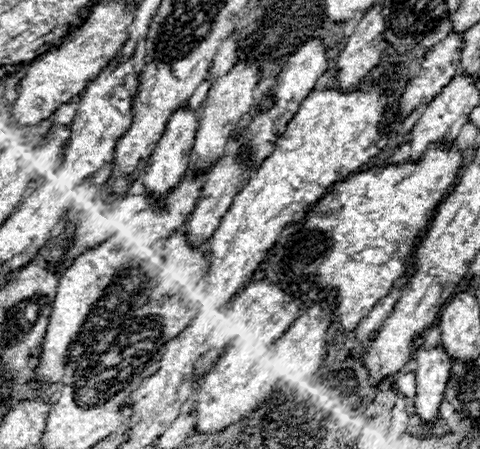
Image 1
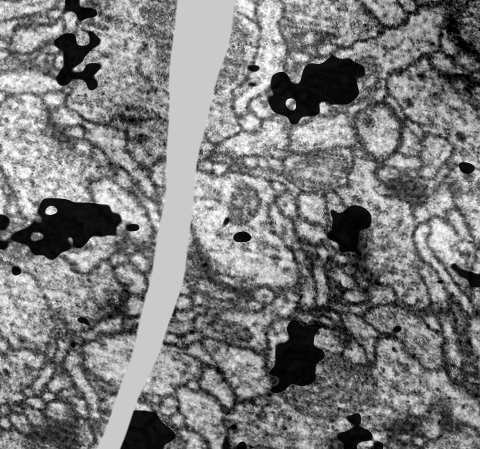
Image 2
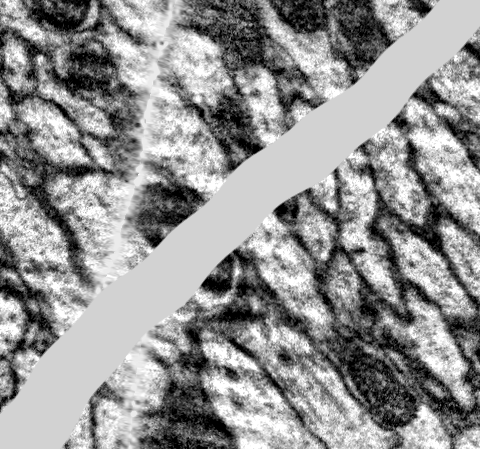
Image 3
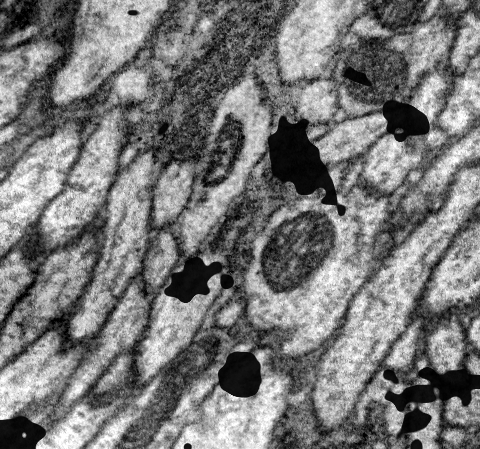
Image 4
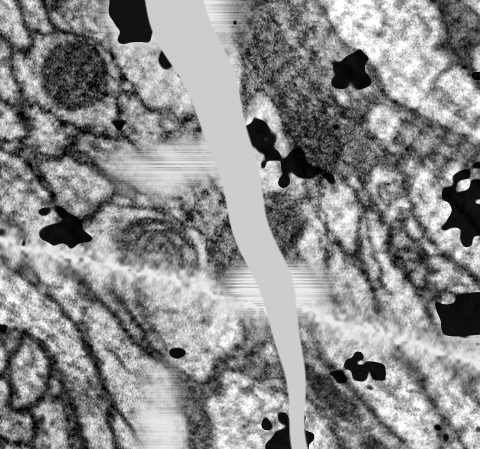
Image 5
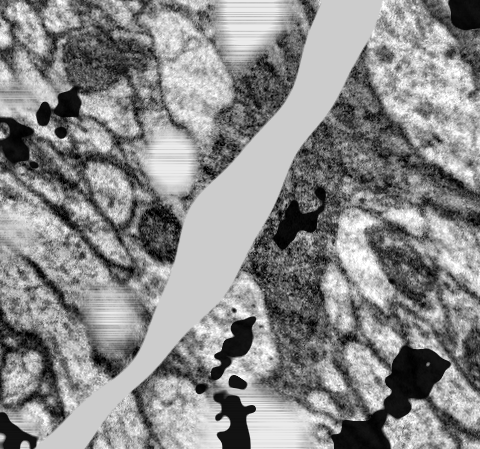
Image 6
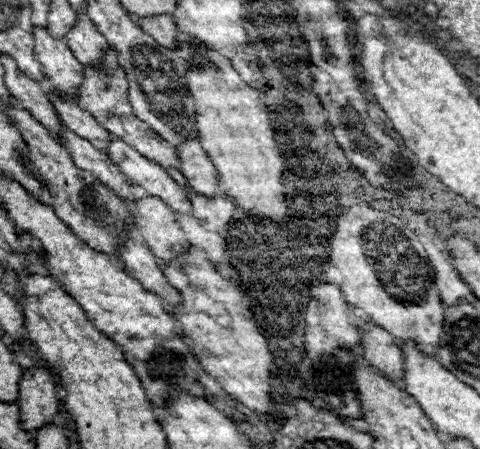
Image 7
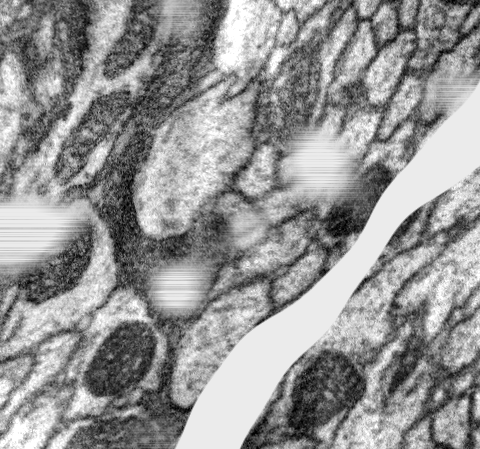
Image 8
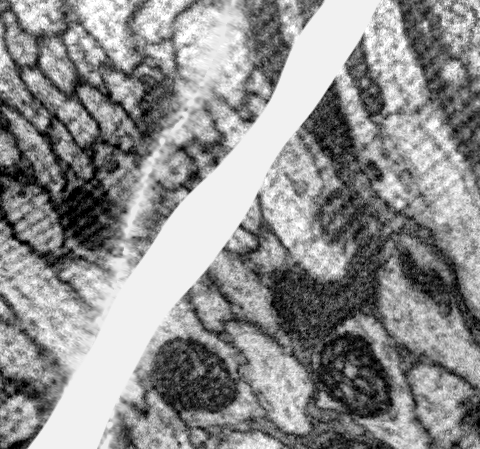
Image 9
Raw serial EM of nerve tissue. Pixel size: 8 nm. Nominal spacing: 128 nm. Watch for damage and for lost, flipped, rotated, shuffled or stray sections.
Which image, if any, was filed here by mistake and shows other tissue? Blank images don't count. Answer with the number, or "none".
2

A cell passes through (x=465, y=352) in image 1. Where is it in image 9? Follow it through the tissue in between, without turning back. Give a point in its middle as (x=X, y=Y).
(x=16, y=414)

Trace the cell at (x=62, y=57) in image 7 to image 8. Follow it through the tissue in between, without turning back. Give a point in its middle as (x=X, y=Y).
(x=389, y=66)

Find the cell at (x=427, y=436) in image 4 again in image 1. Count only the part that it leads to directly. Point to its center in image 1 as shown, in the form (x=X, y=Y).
(x=432, y=364)

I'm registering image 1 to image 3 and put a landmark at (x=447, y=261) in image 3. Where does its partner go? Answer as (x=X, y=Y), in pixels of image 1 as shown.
(x=48, y=240)

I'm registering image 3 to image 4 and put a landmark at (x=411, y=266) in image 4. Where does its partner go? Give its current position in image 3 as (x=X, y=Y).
(x=48, y=258)

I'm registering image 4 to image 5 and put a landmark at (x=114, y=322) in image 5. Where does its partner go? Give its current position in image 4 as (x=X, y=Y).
(x=357, y=314)

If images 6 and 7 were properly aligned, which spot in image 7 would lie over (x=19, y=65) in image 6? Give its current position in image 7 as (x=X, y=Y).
(x=37, y=76)

